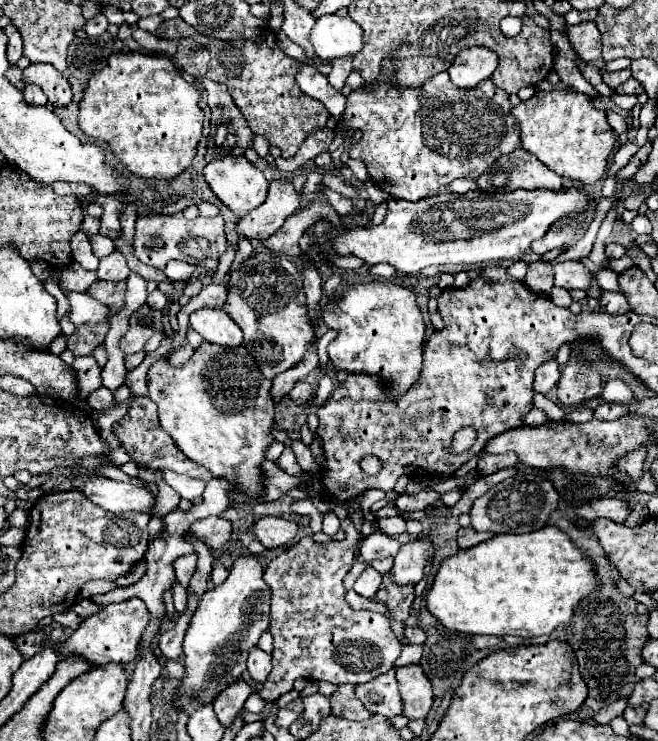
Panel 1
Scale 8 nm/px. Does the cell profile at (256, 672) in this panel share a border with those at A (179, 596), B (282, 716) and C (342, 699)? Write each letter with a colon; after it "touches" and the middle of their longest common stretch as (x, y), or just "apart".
A: apart
B: apart
C: apart

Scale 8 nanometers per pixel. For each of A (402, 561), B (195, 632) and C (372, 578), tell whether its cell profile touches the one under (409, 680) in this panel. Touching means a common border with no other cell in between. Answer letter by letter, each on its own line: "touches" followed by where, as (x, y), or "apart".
A: apart
B: apart
C: apart

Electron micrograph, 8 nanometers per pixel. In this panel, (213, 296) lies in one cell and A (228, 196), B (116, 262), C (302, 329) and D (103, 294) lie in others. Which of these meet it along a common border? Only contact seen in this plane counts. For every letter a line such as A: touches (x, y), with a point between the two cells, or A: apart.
A: apart
B: apart
C: touches (227, 295)
D: apart

